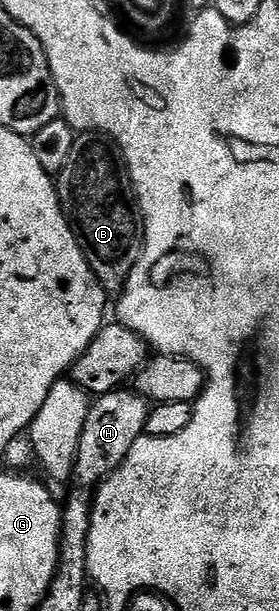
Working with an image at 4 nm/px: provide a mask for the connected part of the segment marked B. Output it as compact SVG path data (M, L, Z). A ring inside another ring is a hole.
M78 132L72 142L72 151L68 153L68 162L64 162L62 169L56 173L56 187L64 218L88 266L107 293L121 293L132 266L142 252L144 217L138 211L138 195L134 193L134 186L130 183L130 173L126 171L126 162L122 159L122 151L117 142L104 132Z

